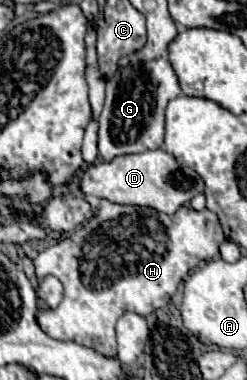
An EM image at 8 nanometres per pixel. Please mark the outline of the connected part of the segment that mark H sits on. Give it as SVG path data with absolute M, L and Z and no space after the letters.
M100 200L98 214L82 224L70 238L42 250L36 260L36 276L56 276L64 284L64 298L58 308L42 310L38 314L40 328L54 340L72 340L80 346L94 348L100 354L116 354L116 332L114 324L124 312L138 312L142 316L164 308L174 296L178 284L186 274L202 260L216 256L218 246L226 240L218 216L210 210L194 210L188 206L178 208L172 216L160 214L154 208L144 206L120 206L114 202Z

